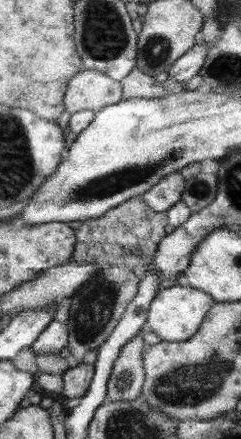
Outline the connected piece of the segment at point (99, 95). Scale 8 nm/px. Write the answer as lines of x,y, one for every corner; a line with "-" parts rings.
82,68
67,84
64,95
65,117
80,110
92,110
120,102
122,87
119,81
106,74

